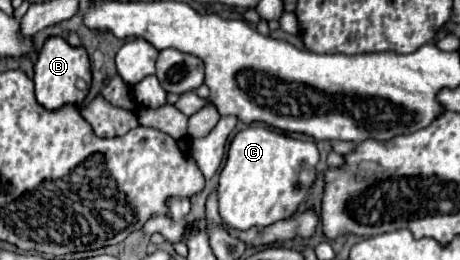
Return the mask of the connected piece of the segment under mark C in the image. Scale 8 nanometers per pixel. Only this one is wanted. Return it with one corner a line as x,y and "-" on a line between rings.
256,122
238,131
228,147
228,159
220,171
220,217
228,227
266,227
292,217
304,203
316,179
318,149
314,141
302,141

